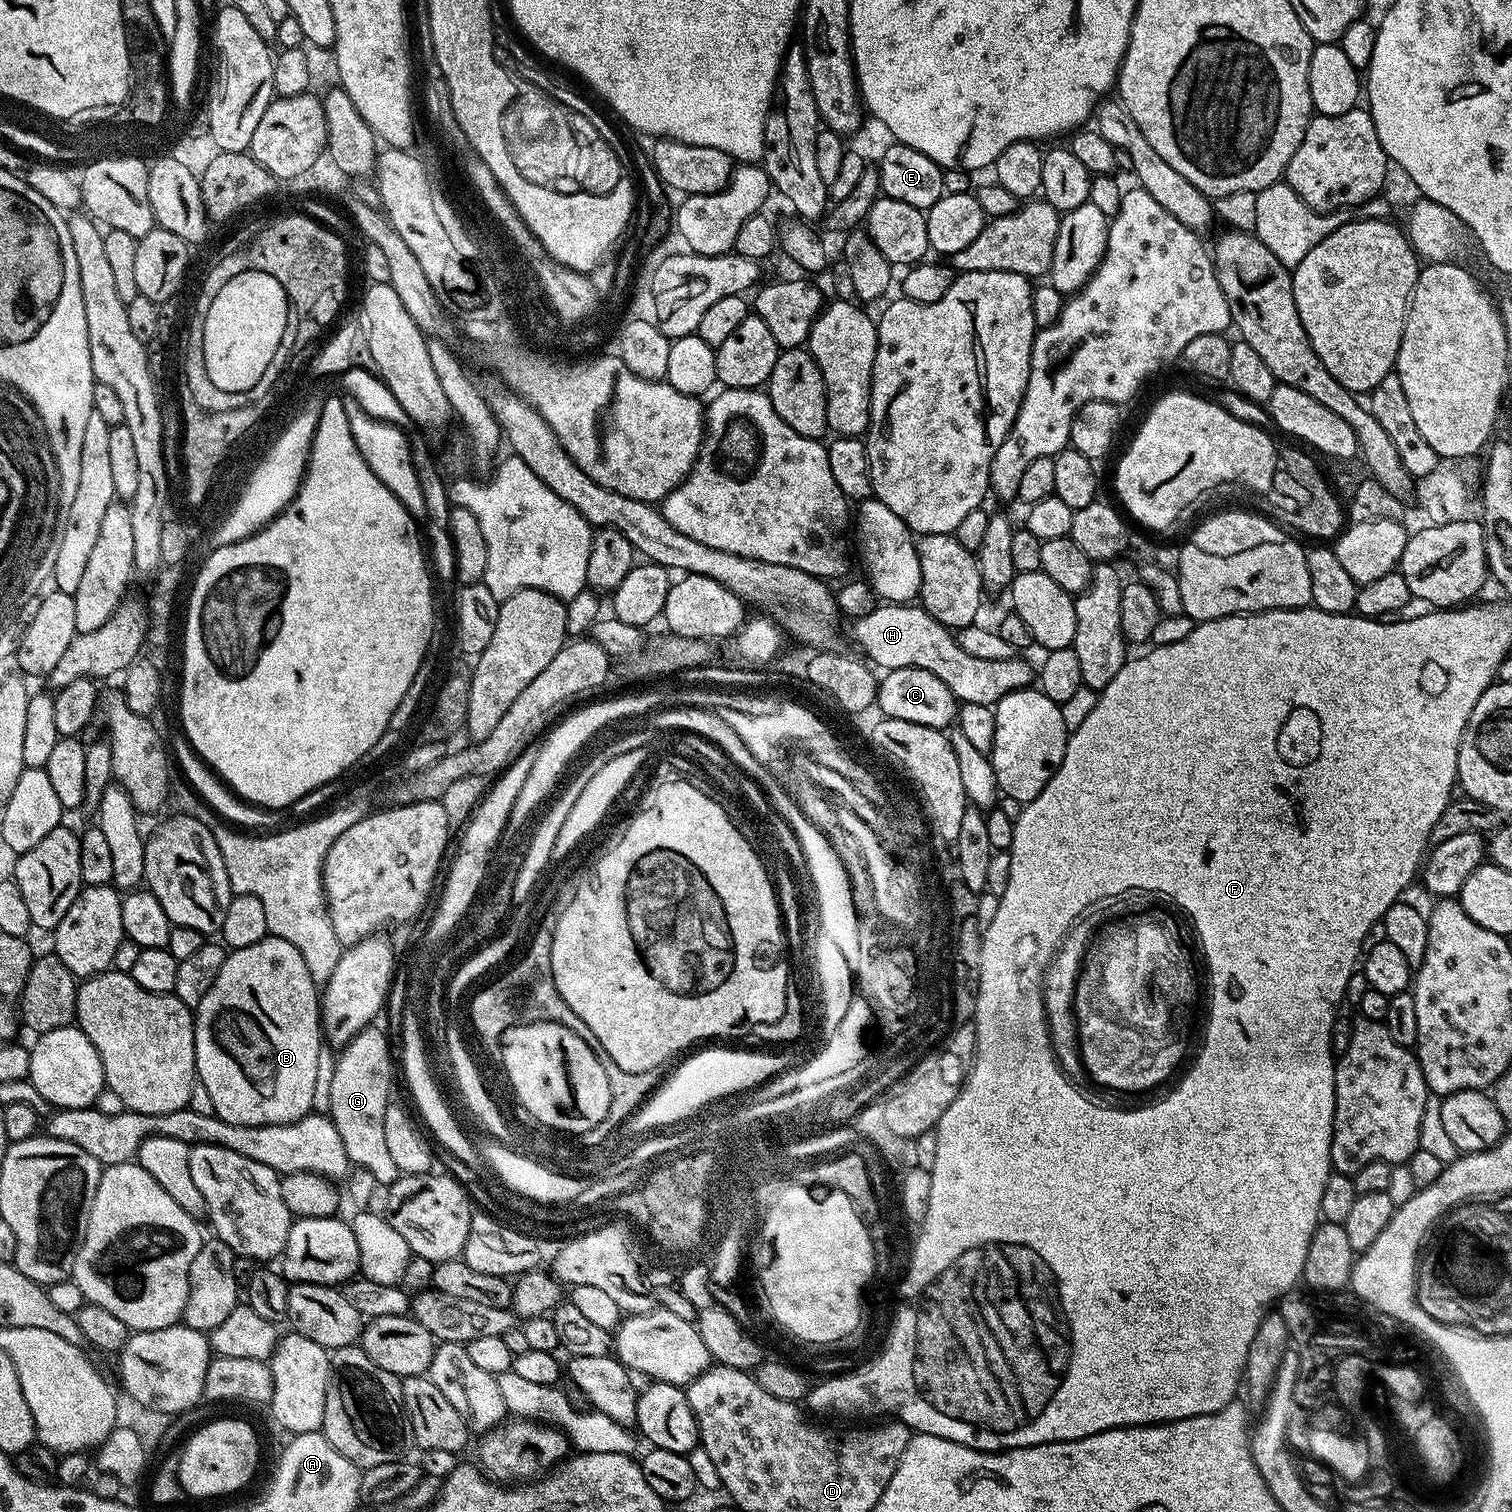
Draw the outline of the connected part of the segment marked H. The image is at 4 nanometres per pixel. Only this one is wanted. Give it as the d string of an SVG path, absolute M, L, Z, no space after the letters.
M884 602L870 614L854 621L851 627L853 638L860 643L859 651L877 669L930 670L930 674L938 674L938 678L942 678L942 682L950 686L957 701L965 704L978 702L995 706L1003 696L1019 688L1029 687L1034 680L1033 665L1031 668L1021 658L1012 657L994 662L987 658L974 658L974 654L966 654L950 629L935 620L922 606Z

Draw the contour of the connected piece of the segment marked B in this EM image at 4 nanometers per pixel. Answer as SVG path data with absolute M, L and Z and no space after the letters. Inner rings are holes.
M266 935L254 946L242 946L231 949L222 962L222 970L218 970L218 978L214 978L214 986L206 990L206 998L194 1010L196 1033L196 1074L198 1083L206 1086L206 1094L210 1094L212 1111L226 1122L238 1126L266 1126L267 1124L289 1124L312 1112L314 1102L314 1082L318 1078L318 1058L322 1051L321 995L314 978L310 978L310 970L306 970L306 961L302 954L286 938Z

